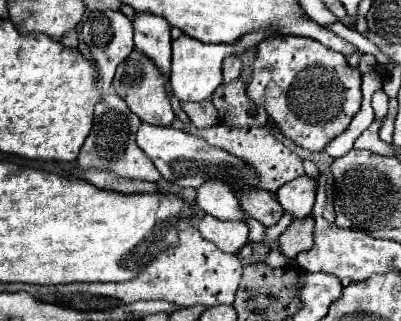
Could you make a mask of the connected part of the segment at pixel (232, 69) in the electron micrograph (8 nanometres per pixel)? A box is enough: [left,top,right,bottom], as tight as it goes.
[222,55,242,83]

